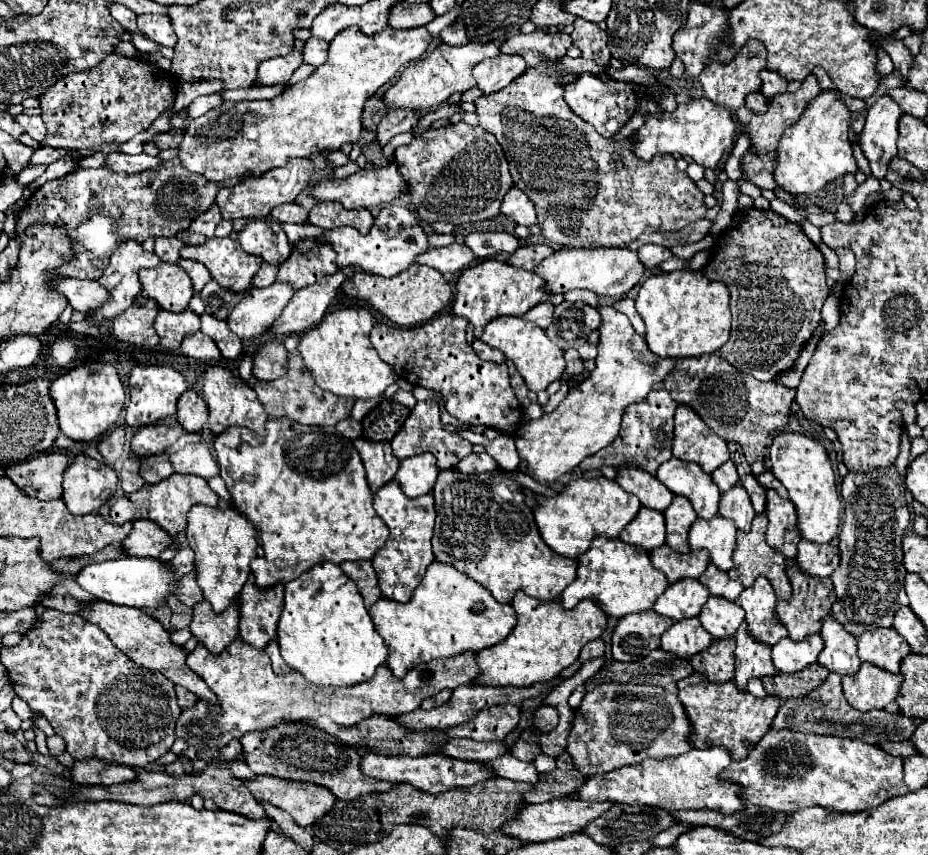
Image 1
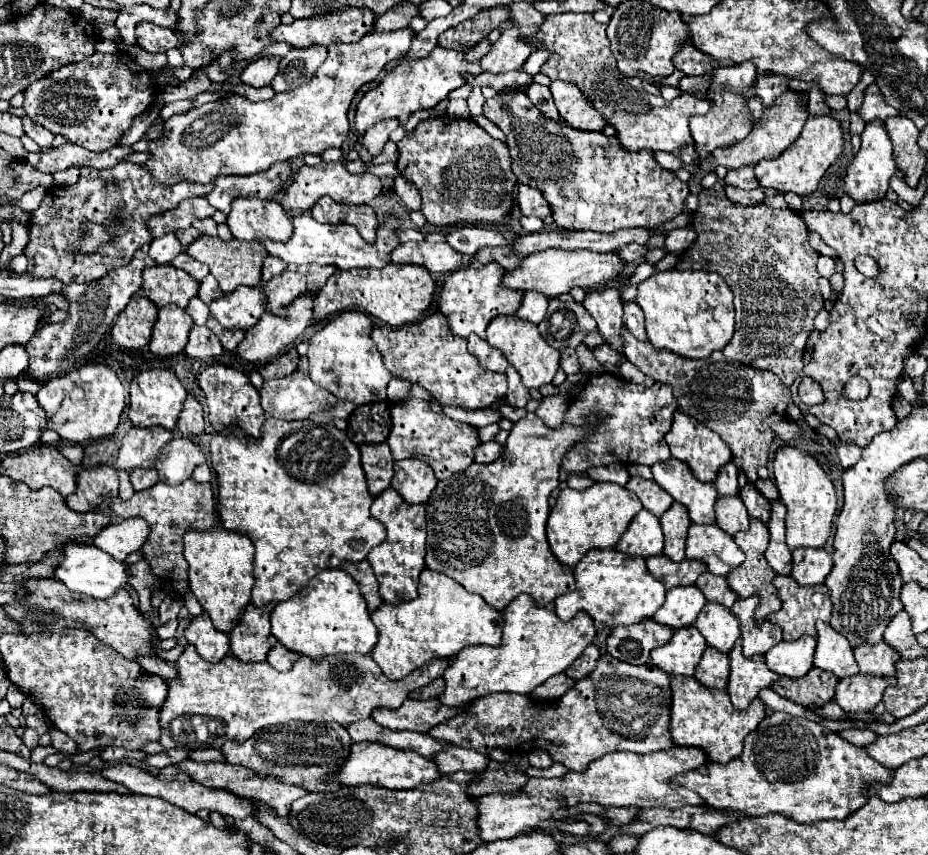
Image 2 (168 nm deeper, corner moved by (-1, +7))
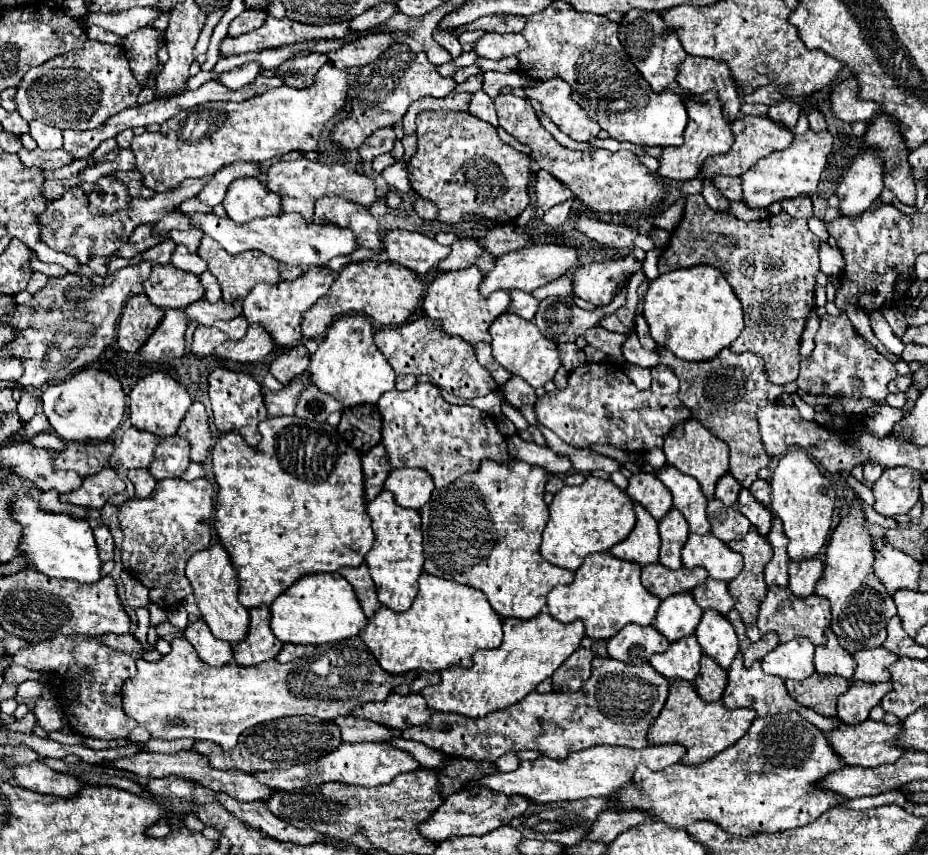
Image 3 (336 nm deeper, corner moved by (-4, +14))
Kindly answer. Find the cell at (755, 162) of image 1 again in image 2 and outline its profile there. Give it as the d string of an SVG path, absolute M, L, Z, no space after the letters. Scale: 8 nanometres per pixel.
M745 165L741 169L731 169L725 177L725 181L729 185L735 185L735 187L741 187L741 189L757 189L757 177L753 177L753 169L755 165Z

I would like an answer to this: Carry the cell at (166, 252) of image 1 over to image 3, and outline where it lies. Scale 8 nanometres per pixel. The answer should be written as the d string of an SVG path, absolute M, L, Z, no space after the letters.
M162 240L160 244L156 244L156 246L150 248L148 252L144 252L142 258L144 258L144 260L150 260L150 262L156 262L156 264L168 264L174 246L176 246L176 244L174 244L172 240Z

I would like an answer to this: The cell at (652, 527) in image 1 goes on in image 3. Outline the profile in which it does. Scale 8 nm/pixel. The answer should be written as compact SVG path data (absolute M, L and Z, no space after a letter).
M634 502L636 512L636 526L628 534L624 542L618 542L610 548L610 554L620 560L636 562L638 566L648 566L658 562L658 548L660 548L660 536L658 536L658 522L638 504Z

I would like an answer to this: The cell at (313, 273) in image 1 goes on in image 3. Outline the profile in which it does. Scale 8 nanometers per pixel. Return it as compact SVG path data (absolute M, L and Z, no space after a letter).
M308 268L304 276L292 282L280 280L276 284L256 284L246 296L246 302L242 304L242 312L250 324L260 324L268 330L276 348L288 348L302 338L302 332L300 332L302 312L306 312L318 298L328 294L332 282L334 282L334 276L330 270Z

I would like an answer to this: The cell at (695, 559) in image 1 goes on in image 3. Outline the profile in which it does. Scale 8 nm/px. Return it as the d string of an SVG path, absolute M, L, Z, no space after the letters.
M650 564L642 570L642 584L646 590L656 594L660 600L680 594L680 592L690 592L696 586L704 584L708 578L704 568L694 568L694 570L668 570L662 564Z

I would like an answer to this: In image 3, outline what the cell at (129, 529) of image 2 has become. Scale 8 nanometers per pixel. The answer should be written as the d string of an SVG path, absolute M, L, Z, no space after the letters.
M98 526L94 528L94 538L96 538L96 546L98 546L98 554L102 562L108 562L114 558L114 540L112 534L106 526Z

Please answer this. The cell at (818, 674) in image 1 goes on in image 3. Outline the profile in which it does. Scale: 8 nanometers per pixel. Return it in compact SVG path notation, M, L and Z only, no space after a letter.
M816 672L804 682L786 682L788 694L798 704L830 718L836 718L836 700L848 686L850 682L840 676L820 676Z

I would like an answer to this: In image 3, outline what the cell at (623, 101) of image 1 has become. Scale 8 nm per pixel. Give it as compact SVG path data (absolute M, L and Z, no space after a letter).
M560 78L538 82L530 88L519 87L512 92L520 98L526 98L526 100L534 98L536 102L540 102L542 112L564 134L568 134L576 142L588 142L594 136L598 136L598 132L600 132L600 126L596 126L596 122L592 118L588 118L588 112L584 112L572 100L570 86Z

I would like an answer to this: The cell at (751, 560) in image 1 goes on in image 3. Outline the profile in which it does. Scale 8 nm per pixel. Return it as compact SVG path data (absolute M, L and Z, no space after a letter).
M754 526L750 528L750 534L738 542L728 542L728 548L742 554L744 558L744 570L738 574L738 578L734 578L732 582L728 582L728 590L730 594L736 598L736 610L740 612L742 616L742 622L746 626L746 636L750 638L750 642L758 642L758 638L762 636L758 626L756 626L756 616L758 616L758 608L760 608L760 602L762 598L766 596L766 584L764 584L764 566L770 562L772 558L772 548L770 544L766 542L764 536L760 536Z

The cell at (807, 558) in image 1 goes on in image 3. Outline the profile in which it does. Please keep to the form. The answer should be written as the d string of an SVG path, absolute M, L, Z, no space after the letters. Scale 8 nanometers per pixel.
M818 558L790 562L790 566L788 566L788 574L790 574L788 590L798 598L810 596L814 592L814 584L818 582L822 570L824 570L824 564Z

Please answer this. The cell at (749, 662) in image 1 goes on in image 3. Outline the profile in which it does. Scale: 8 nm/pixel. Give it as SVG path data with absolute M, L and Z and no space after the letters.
M740 652L736 654L736 658L734 658L730 670L728 670L728 684L726 684L726 690L724 690L724 696L722 696L722 704L724 704L728 710L752 708L752 710L756 710L756 714L758 714L760 718L764 718L764 716L774 716L774 714L798 712L804 720L812 722L812 724L814 724L816 728L820 728L822 732L824 732L824 730L830 732L830 730L834 730L834 728L840 724L838 718L824 718L824 716L816 714L814 710L808 710L808 708L800 706L798 702L792 702L792 698L790 698L788 692L786 692L784 680L780 680L780 678L776 678L776 676L768 676L768 674L762 670L760 662L754 662L752 668L744 668L744 664L742 664L742 654L740 654Z

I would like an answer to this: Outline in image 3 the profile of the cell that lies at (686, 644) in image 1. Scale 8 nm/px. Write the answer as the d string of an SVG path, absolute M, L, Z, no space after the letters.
M696 636L682 638L680 642L672 642L664 654L654 654L650 658L650 666L668 680L686 680L694 682L700 670L702 648L696 642Z

